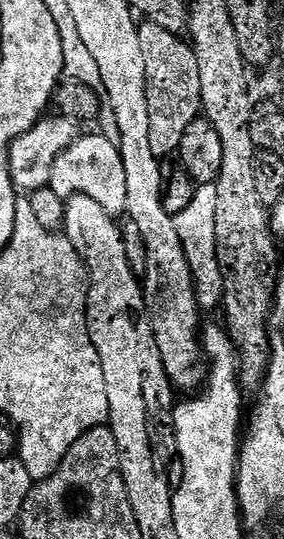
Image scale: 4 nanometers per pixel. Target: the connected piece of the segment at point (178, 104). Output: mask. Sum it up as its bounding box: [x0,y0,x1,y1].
[138,22,203,160]

